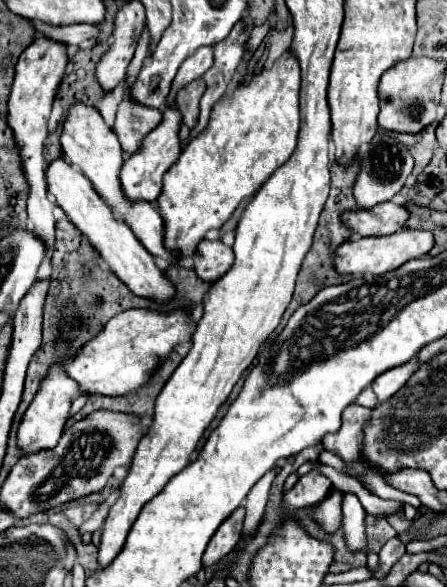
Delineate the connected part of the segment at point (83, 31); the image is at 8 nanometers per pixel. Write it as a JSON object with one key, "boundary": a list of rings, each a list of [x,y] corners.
{"boundary":[[[35,23],[33,27],[35,27],[37,35],[49,37],[49,39],[63,43],[63,45],[79,45],[81,41],[93,39],[99,33],[97,25],[59,25],[59,27],[53,27],[47,23],[39,23],[39,25]]]}

